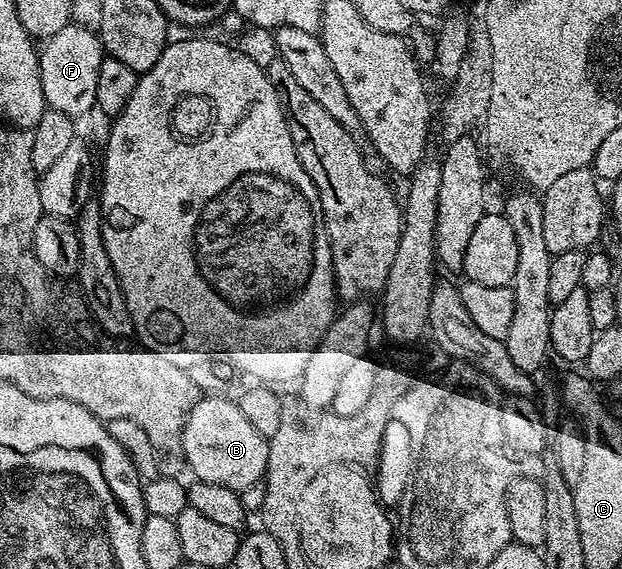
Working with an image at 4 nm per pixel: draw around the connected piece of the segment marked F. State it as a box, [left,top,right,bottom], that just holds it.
[38,22,103,118]

